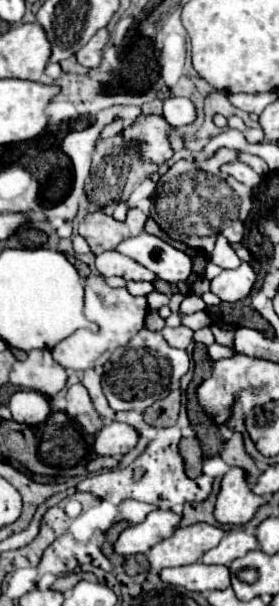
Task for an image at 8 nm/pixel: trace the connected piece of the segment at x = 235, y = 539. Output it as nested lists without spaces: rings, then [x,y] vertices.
[[[235,528],[235,530],[229,530],[223,540],[207,550],[201,558],[203,564],[223,564],[227,566],[229,562],[233,562],[235,558],[241,558],[245,556],[249,550],[257,550],[257,538],[241,528]]]

